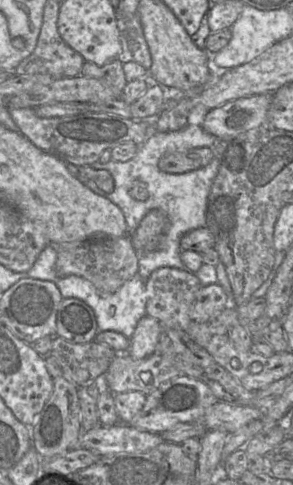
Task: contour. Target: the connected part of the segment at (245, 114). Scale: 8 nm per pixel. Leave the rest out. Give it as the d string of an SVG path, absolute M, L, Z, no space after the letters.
M270 93L228 101L208 110L202 128L216 138L230 138L267 125Z

